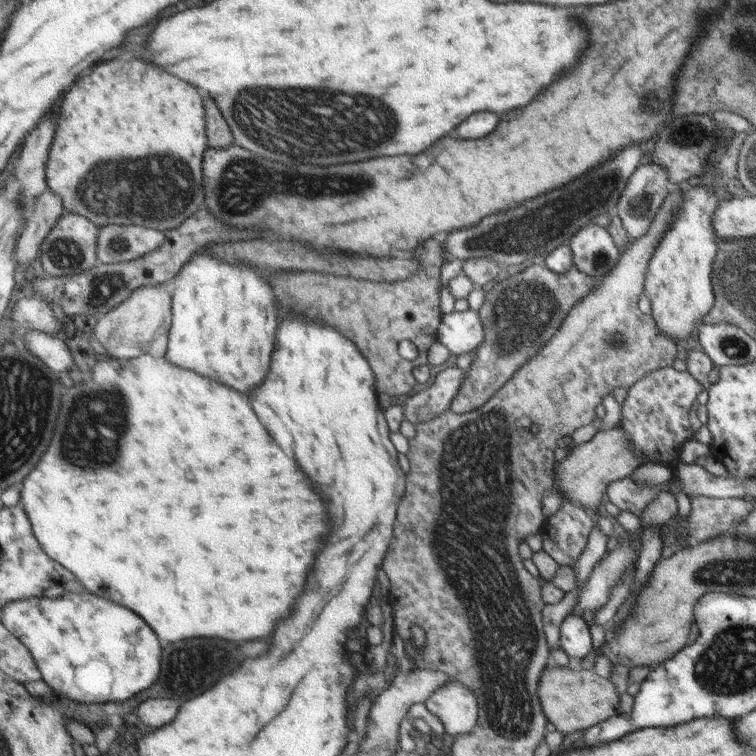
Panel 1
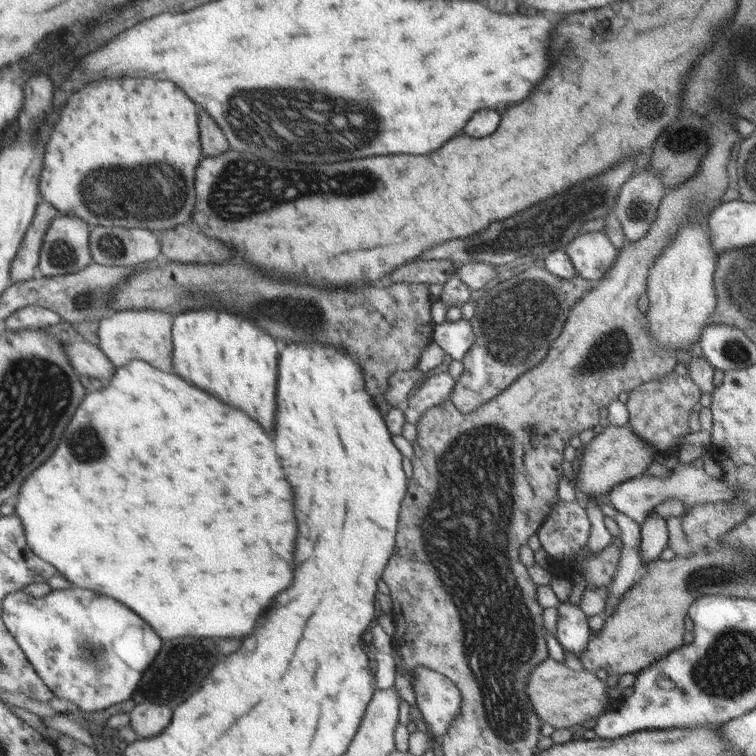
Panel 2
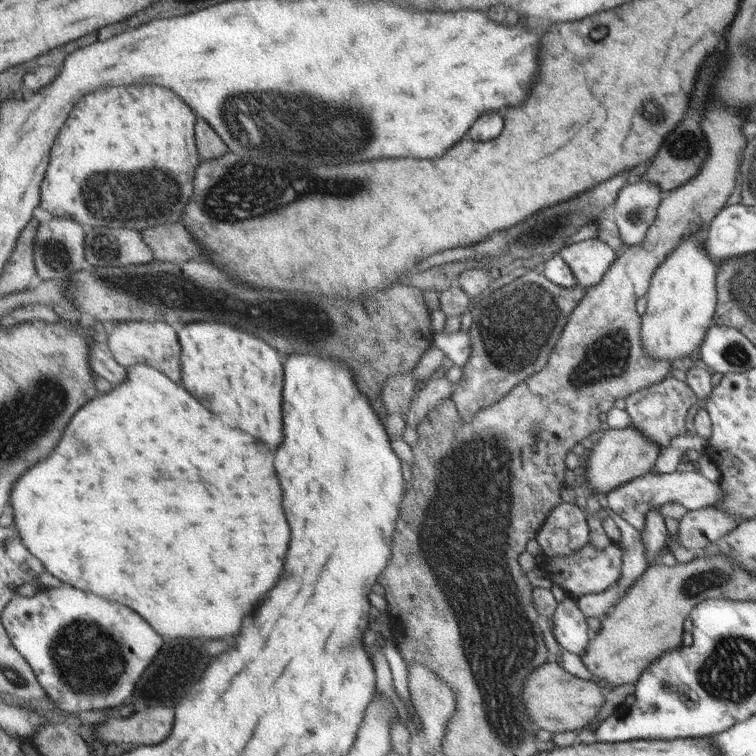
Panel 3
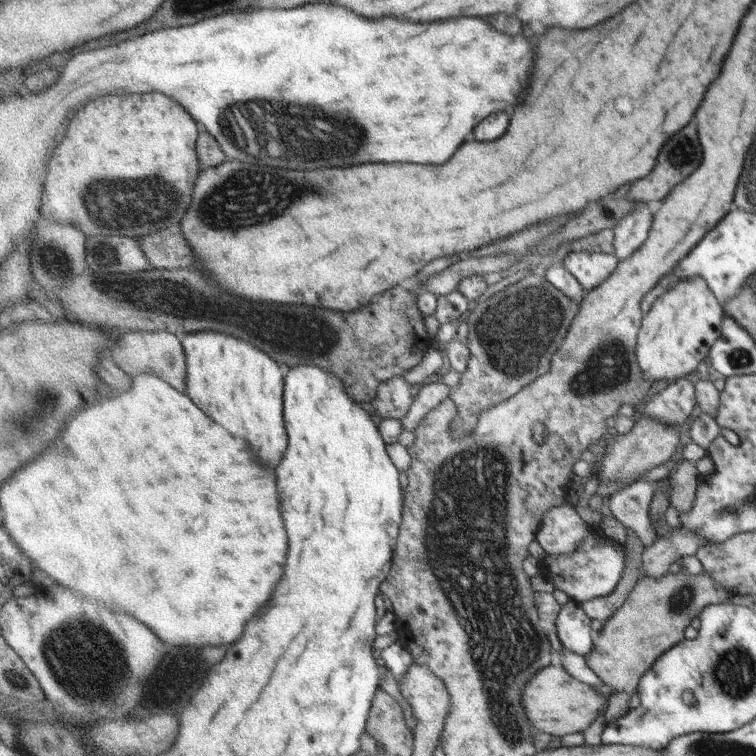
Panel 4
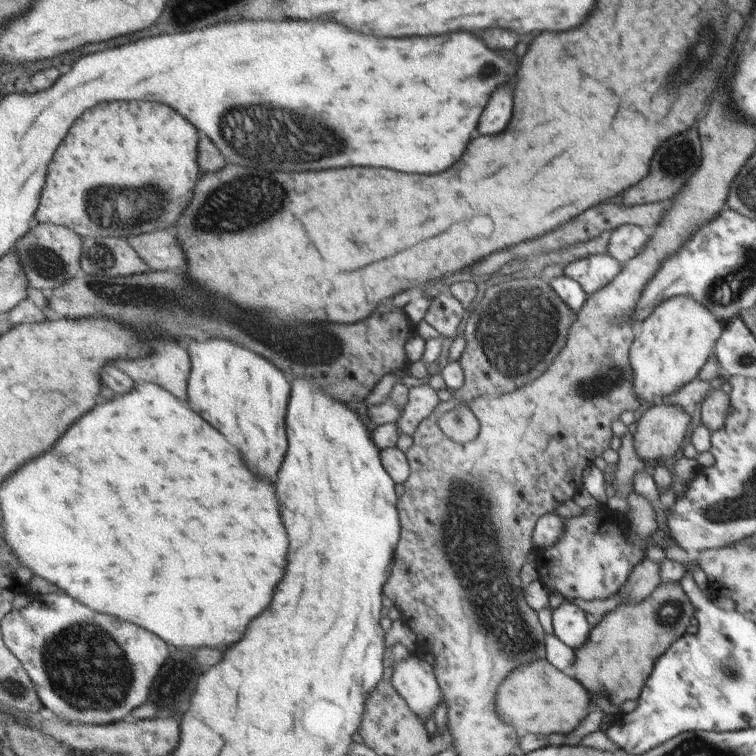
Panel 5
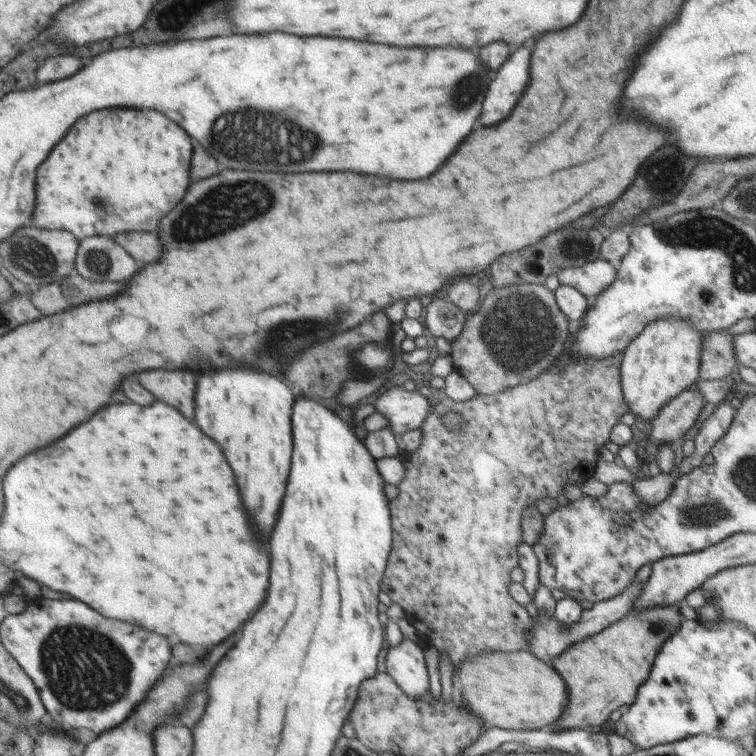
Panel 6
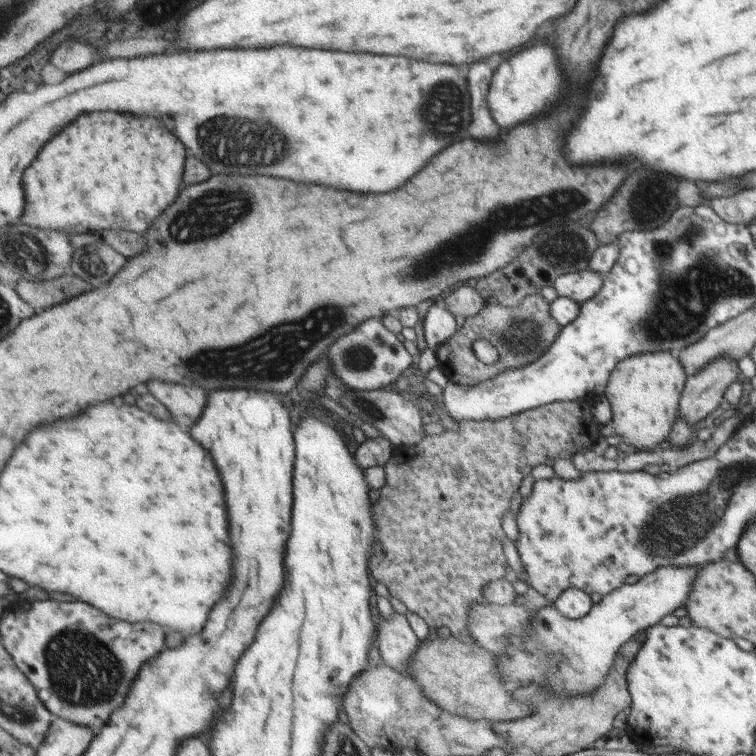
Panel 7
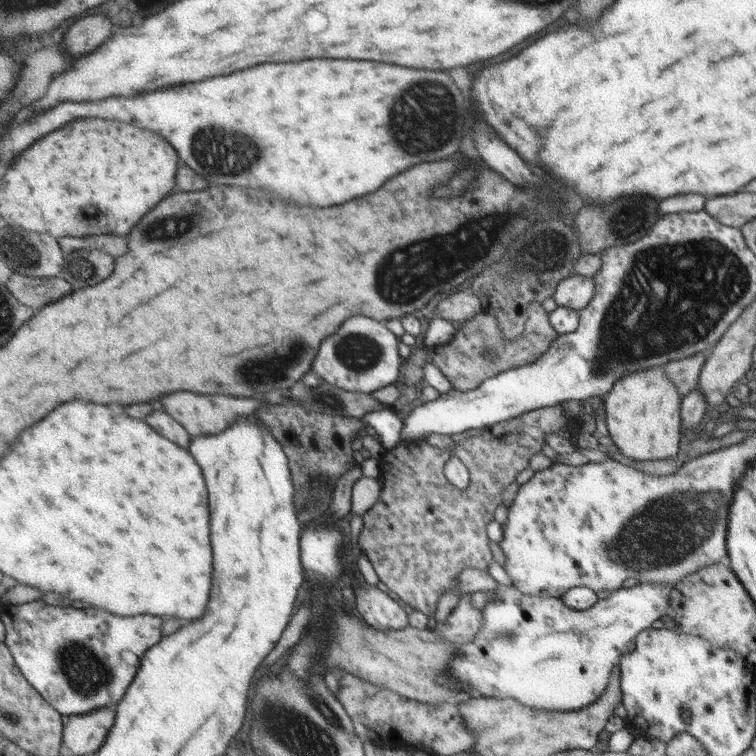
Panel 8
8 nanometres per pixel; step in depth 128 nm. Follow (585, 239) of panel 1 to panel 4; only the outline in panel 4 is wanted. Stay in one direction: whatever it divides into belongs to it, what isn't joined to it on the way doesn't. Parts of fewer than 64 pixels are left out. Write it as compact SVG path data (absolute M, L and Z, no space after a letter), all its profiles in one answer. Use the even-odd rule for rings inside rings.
M568 252L564 256L566 270L572 274L583 287L584 292L594 291L610 278L619 266L619 257L615 253L601 252Z

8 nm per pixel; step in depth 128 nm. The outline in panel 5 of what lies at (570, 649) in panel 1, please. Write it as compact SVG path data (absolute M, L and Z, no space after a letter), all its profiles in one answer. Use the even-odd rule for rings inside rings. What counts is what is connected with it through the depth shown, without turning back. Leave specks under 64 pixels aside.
M565 601L552 613L552 624L554 635L558 641L564 642L566 646L580 648L588 640L590 626L586 619L585 611L578 608L576 604Z

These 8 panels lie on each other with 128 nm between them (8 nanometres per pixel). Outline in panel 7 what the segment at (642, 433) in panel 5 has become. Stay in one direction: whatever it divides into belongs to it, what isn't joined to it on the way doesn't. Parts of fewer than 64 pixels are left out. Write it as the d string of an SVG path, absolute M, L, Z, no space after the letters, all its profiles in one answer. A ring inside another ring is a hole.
M720 356L688 377L680 396L680 418L692 427L718 406L726 406L724 394L731 384L737 382L738 373L736 360Z

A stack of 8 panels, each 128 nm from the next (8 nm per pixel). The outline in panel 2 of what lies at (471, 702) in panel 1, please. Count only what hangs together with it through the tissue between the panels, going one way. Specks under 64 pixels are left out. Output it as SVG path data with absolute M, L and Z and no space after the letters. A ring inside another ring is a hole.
M417 667L413 671L412 686L415 691L414 702L417 704L419 712L423 715L423 720L427 723L428 732L426 738L430 740L430 748L434 747L432 737L444 737L452 728L462 712L463 698L458 686L450 681L446 676L425 667Z

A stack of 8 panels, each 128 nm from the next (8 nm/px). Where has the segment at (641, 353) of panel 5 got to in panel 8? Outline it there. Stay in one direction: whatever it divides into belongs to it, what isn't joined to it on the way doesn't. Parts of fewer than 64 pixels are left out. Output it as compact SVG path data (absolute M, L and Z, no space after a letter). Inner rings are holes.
M664 367L632 372L617 380L605 396L606 428L613 447L637 464L674 458L680 442L680 402L683 396Z

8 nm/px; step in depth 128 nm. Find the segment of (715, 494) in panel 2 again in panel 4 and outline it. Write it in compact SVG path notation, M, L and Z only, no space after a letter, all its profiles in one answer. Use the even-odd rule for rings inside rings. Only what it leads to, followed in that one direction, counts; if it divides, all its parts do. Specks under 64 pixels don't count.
M670 477L660 479L660 482L634 483L609 497L610 512L624 527L632 528L645 547L652 546L657 538L651 527L649 514L652 500L660 488L666 488L668 499L672 498L674 484Z

